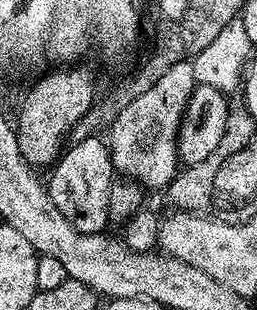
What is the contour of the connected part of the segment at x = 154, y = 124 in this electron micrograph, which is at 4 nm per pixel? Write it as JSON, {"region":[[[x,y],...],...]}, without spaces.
{"region":[[[192,60],[177,62],[163,71],[153,87],[119,111],[119,117],[107,133],[114,170],[126,169],[126,174],[132,175],[149,191],[174,184],[174,177],[179,172],[177,133],[181,130],[187,103],[197,86]]]}

